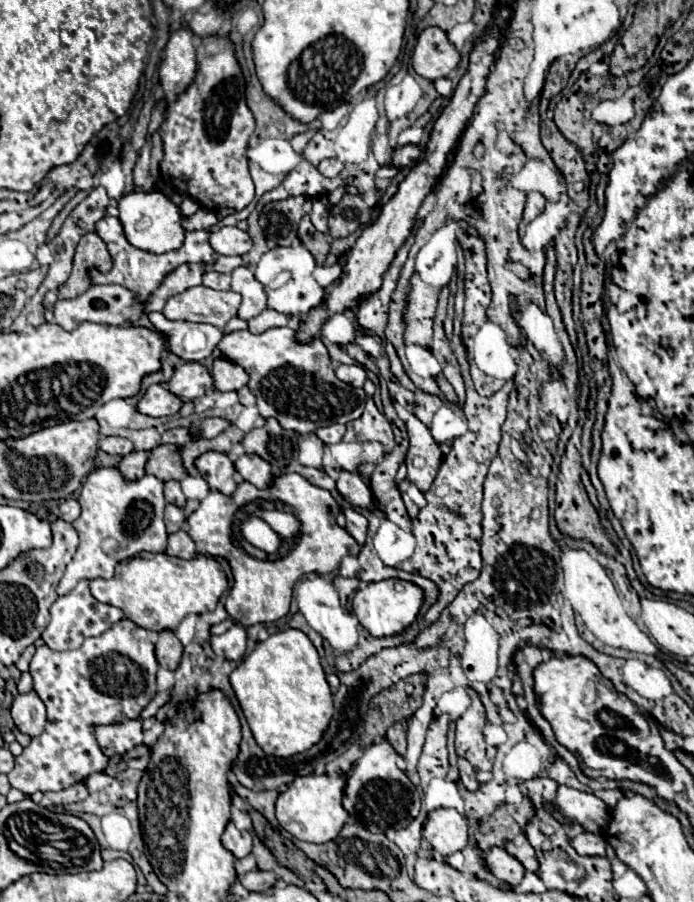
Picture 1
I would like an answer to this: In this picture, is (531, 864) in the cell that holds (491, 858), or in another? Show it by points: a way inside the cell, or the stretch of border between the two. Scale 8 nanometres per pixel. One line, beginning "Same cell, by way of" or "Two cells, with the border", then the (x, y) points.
Two cells, with the border (503, 847), (527, 871)

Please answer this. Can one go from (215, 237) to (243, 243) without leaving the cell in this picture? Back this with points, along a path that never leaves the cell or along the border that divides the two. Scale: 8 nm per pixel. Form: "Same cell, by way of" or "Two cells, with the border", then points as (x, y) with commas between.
Same cell, by way of (228, 246)

